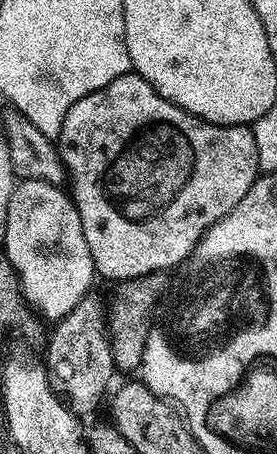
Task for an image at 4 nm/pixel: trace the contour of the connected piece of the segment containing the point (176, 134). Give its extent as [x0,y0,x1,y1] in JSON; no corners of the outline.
[55,71,259,283]

